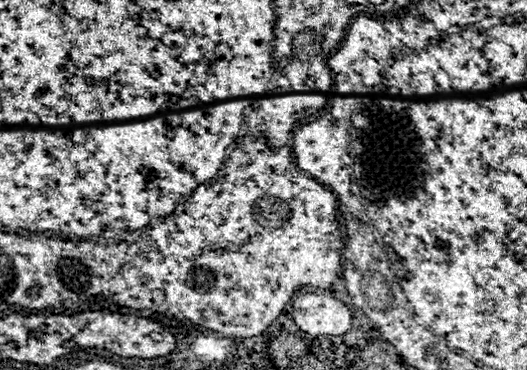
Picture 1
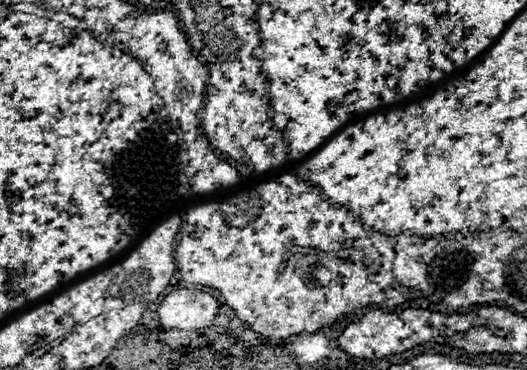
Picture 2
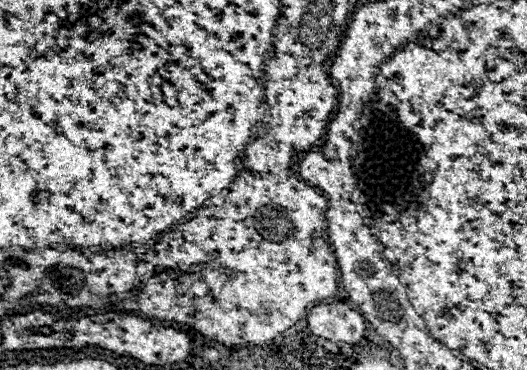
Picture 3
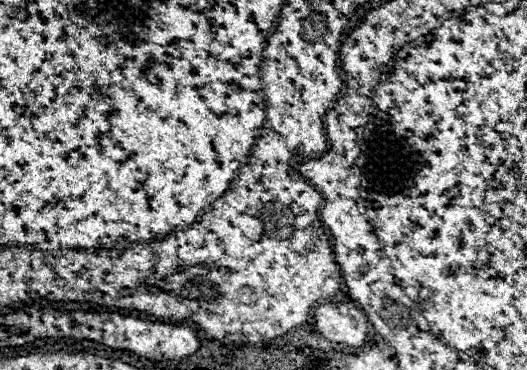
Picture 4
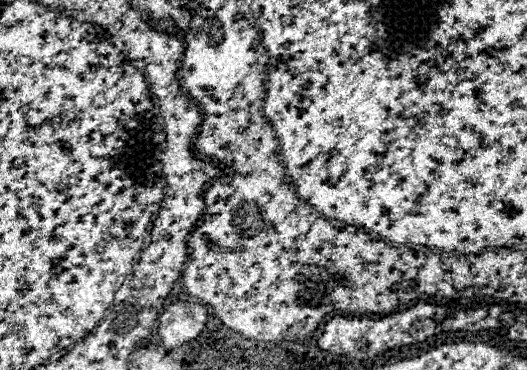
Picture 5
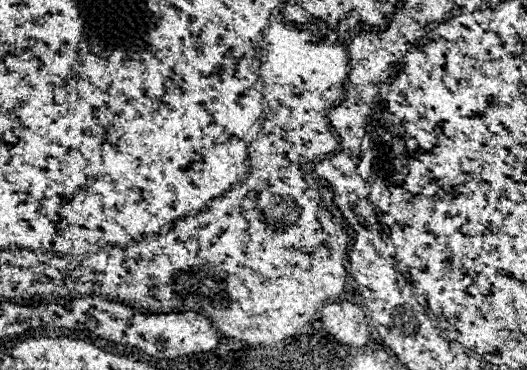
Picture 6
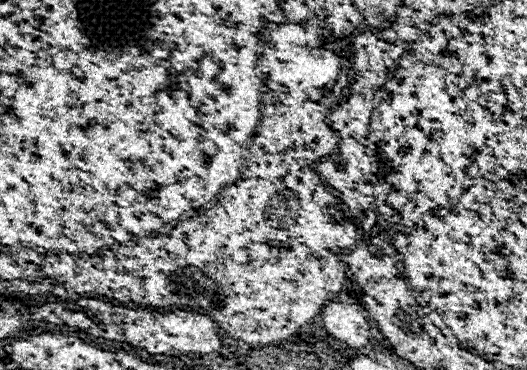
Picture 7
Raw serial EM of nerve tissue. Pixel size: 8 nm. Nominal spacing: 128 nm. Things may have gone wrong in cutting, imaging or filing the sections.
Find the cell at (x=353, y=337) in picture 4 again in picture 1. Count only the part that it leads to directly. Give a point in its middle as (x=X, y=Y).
(x=316, y=315)

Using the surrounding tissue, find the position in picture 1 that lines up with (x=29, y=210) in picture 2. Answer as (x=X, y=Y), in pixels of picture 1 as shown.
(x=504, y=187)

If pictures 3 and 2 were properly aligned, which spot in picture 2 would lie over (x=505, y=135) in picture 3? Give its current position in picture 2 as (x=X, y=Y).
(x=28, y=147)

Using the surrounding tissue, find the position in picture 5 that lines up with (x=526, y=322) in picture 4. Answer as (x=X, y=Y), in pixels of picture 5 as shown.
(x=0, y=322)

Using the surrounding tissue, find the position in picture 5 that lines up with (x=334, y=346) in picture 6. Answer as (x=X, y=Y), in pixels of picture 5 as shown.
(x=192, y=346)

